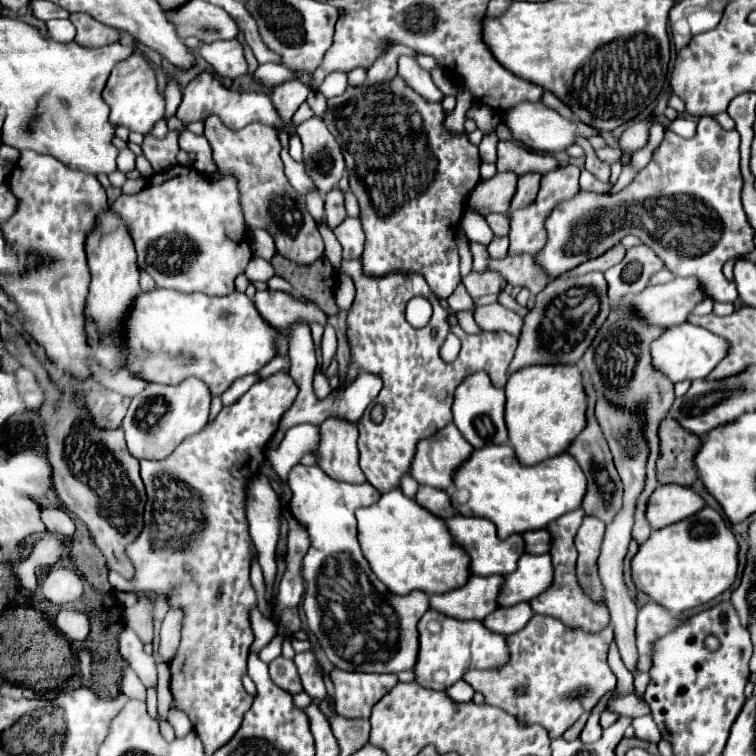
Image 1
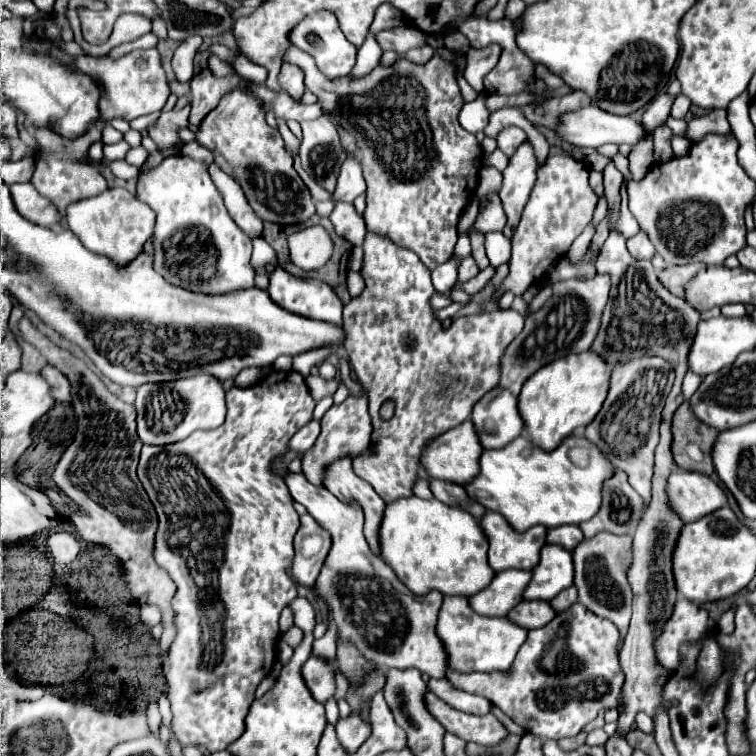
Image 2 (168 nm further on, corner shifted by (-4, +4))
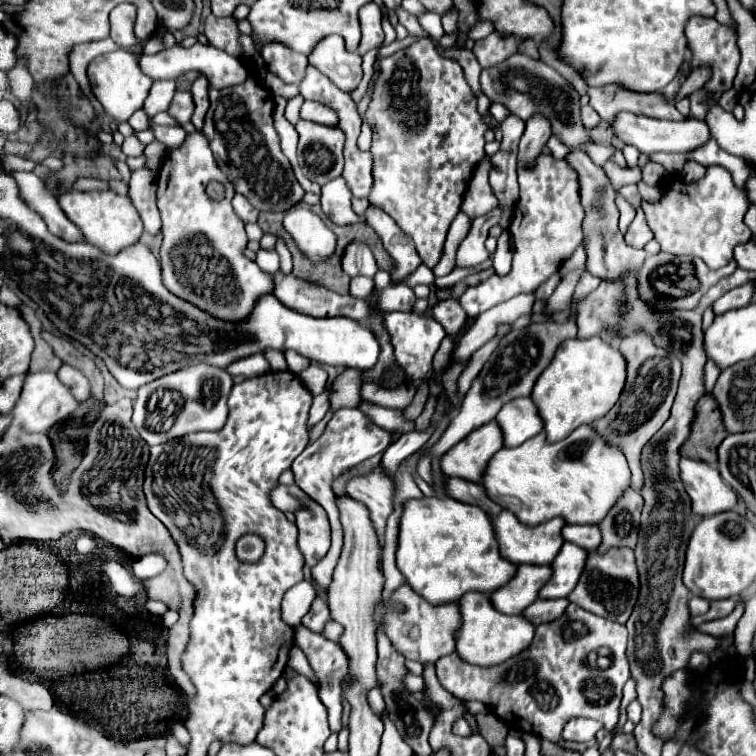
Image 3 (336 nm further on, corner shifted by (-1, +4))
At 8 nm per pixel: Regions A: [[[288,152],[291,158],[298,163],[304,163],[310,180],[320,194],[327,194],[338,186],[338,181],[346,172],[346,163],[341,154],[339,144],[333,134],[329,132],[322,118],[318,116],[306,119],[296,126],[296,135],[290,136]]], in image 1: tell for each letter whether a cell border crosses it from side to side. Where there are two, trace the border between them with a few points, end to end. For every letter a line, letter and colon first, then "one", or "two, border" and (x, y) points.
A: two, border (296, 134), (301, 143), (304, 162)

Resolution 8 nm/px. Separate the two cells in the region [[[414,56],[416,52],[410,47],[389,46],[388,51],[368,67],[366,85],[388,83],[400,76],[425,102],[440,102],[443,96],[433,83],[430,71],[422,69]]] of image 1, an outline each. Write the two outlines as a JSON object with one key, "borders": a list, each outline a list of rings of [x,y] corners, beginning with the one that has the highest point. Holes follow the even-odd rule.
{"borders":[[[[389,46],[388,51],[374,61],[366,71],[366,85],[388,83],[398,76],[398,60],[401,56],[416,56],[410,47]]],[[[401,56],[398,60],[398,76],[420,95],[425,102],[440,102],[442,94],[433,83],[430,71],[422,69],[414,56]]]]}

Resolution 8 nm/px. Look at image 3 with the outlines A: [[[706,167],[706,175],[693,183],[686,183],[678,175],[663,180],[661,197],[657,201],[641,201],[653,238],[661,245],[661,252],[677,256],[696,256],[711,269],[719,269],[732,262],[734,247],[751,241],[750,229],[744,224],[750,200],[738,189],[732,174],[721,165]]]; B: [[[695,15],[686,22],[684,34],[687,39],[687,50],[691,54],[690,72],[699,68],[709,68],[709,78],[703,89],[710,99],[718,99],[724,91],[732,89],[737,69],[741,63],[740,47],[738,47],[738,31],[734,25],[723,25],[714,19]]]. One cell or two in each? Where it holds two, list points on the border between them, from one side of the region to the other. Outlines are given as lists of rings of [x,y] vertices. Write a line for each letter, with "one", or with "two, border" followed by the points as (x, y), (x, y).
A: one
B: one

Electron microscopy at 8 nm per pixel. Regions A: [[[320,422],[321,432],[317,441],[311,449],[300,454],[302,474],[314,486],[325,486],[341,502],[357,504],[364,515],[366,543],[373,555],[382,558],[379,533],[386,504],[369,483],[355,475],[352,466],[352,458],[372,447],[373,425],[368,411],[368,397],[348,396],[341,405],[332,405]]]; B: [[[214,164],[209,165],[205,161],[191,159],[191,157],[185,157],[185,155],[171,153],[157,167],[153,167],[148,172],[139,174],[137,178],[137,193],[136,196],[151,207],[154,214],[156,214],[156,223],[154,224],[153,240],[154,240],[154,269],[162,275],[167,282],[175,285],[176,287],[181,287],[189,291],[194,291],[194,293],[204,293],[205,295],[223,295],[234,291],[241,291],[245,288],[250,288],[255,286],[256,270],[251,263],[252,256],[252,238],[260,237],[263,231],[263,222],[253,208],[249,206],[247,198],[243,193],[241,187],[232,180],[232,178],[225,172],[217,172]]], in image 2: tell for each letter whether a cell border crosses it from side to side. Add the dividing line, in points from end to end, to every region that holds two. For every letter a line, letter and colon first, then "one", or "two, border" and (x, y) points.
A: two, border (351, 458), (341, 457), (335, 460), (323, 472), (324, 485)
B: two, border (210, 165), (210, 176), (223, 199), (224, 206), (230, 217), (251, 238)

